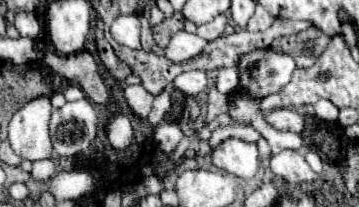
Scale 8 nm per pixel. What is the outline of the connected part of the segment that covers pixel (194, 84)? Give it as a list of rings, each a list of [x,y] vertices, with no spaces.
[[[186,71],[174,79],[174,87],[186,95],[198,95],[206,89],[208,75],[204,71]]]

